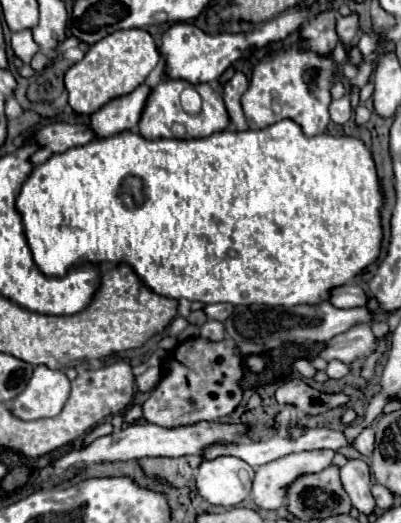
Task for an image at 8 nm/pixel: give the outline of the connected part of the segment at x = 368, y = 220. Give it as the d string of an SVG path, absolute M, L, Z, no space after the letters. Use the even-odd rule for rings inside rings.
M280 120L262 130L248 130L248 132L224 130L198 140L176 140L176 138L146 140L138 132L126 130L110 138L94 140L86 146L70 148L64 154L54 154L42 166L36 166L34 172L24 182L16 206L24 218L24 230L30 242L34 262L46 276L64 276L70 268L84 262L92 262L92 264L126 262L156 294L176 300L178 298L198 300L204 304L230 302L230 304L266 304L266 306L288 306L288 308L294 304L320 304L322 300L330 298L332 288L346 284L350 278L358 276L364 268L376 262L382 248L380 212L384 208L384 194L372 152L364 146L360 138L354 136L330 136L330 134L306 136L294 120ZM130 174L140 176L144 180L144 192L148 198L142 206L136 206L134 200L122 188L122 180Z

